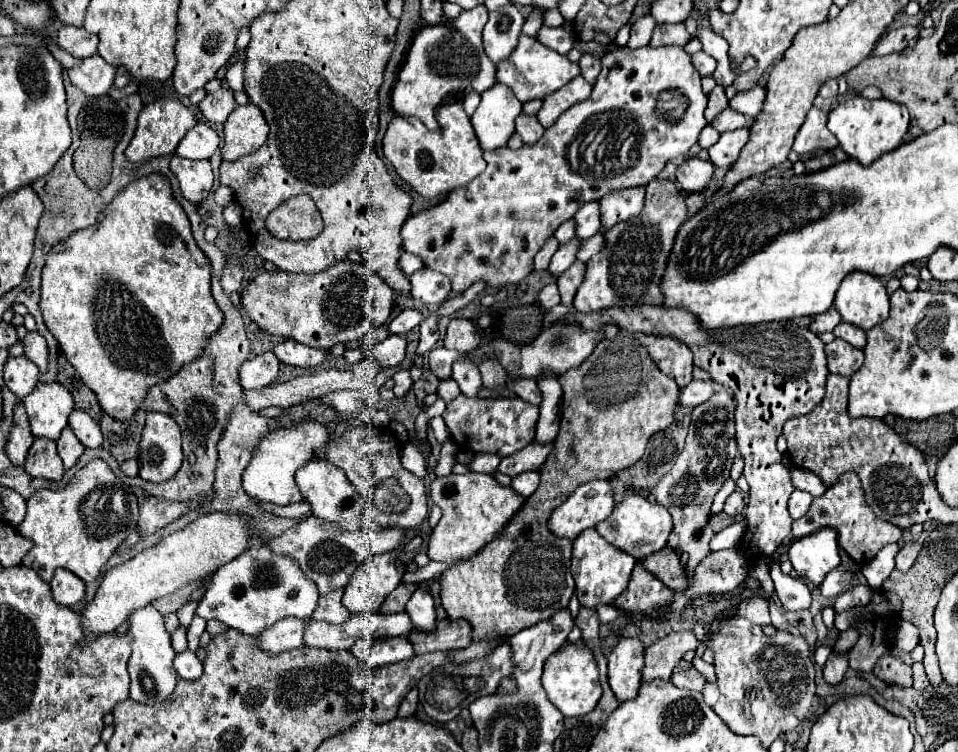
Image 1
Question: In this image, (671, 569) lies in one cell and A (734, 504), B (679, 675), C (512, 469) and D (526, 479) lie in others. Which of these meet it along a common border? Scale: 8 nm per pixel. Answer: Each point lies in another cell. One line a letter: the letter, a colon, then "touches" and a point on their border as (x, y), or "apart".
A: apart
B: apart
C: apart
D: apart

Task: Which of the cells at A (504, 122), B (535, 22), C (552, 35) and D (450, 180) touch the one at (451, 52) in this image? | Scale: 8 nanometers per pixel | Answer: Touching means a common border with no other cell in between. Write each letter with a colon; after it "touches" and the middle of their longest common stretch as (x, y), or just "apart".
A: touches (488, 89)
B: apart
C: apart
D: touches (421, 121)

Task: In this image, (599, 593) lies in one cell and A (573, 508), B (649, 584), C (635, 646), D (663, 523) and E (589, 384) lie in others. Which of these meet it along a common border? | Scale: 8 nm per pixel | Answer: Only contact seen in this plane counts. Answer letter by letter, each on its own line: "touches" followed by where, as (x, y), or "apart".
A: touches (583, 530)
B: touches (627, 584)
C: apart
D: touches (615, 545)
E: touches (570, 567)

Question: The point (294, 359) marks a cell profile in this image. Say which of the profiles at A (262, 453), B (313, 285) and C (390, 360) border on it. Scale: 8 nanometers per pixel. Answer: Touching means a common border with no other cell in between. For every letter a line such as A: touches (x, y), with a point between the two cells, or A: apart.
A: apart
B: touches (306, 343)
C: apart

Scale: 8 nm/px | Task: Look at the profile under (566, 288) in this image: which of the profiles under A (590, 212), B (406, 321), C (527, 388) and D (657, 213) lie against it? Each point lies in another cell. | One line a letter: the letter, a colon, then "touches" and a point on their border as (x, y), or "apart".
A: apart
B: apart
C: apart
D: touches (580, 285)

